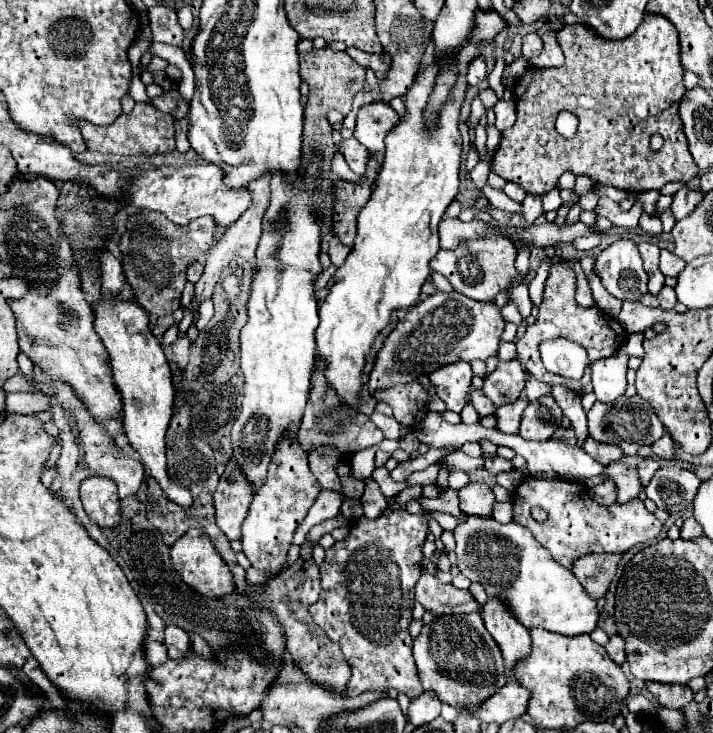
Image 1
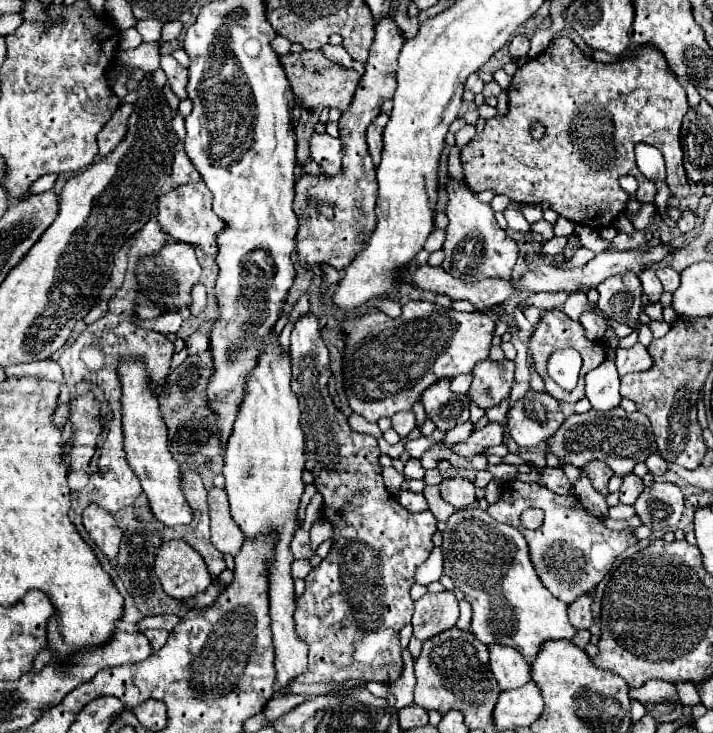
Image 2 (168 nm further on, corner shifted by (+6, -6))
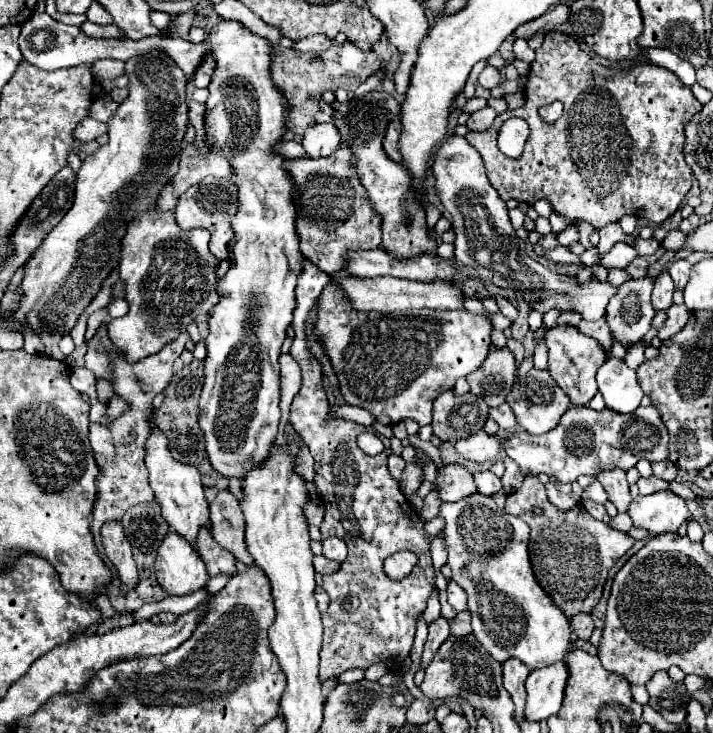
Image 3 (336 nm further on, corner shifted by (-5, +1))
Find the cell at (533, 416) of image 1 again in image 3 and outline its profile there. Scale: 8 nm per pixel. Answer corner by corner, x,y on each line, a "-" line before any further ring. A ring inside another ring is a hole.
535,368
525,378
517,380
511,394
507,396
507,402
513,408
519,426
529,434
545,434
545,432
553,430
559,424
559,418
571,408
571,400
555,384
555,380
549,376
549,372
547,370
535,370

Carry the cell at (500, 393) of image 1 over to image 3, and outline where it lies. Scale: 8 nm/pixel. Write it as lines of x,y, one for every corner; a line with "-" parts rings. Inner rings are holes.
509,348
491,350
483,366
467,376
473,394
479,394
491,408
501,406
515,384
515,356

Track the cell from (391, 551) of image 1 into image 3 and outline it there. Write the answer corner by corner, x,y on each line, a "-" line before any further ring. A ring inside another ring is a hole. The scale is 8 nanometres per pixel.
309,260
303,264
303,274
299,276
295,292
295,338
291,346
291,356
299,362
303,376
303,386
291,404
291,424
315,458
315,484
325,504
321,534
339,536
349,548
349,556
341,564
341,570
323,576
323,588
329,594
331,604
323,614
325,636
321,646
321,682
331,676
339,676
345,670
367,670
377,662
383,662
391,672
399,672
413,646
417,616
425,610
435,584
429,552
431,538
425,532
425,520
411,510
399,482
395,482
387,470
387,456
391,454
389,440
375,428
365,428
331,412
331,404
323,388
323,368
307,348
307,318
329,280
329,274
323,274
-
361,432
377,434
385,444
385,450
377,456
367,456
357,446
357,436
-
403,550
413,552
419,560
409,576
403,580
391,580
383,572
383,562
387,556

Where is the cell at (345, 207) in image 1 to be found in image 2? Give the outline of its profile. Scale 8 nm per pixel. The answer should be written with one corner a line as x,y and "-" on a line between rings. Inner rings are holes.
382,19
380,25
376,25
376,37
370,49
370,57
366,63
364,77
360,79
360,85
354,93
352,103
340,117
340,141
344,145
344,161
342,161
342,173
330,177
330,175
308,175
302,173
296,179
296,195
294,195
294,213
298,215
300,229
296,237
296,253
298,261
304,269
316,271
322,265
330,265
336,271
346,269
352,263
352,257
356,255
356,233
360,229
372,229
376,225
376,169
370,159
368,147
366,147
366,127
376,119
380,113
380,105
394,97
396,89
396,61
398,53
404,45
404,37
400,35
396,23
392,19

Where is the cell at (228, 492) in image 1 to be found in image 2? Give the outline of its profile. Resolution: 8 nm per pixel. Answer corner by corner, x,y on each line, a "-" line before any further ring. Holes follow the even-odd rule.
210,489
208,491
208,511
210,511
210,543
224,555
236,557
244,535
240,533
240,527
230,515
228,509
228,497
224,489

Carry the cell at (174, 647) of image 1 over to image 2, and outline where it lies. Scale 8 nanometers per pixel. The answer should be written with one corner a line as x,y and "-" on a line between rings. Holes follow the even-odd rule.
148,629
148,631
144,631
144,635
148,637
152,649
160,649
166,645
166,639
170,633
166,629

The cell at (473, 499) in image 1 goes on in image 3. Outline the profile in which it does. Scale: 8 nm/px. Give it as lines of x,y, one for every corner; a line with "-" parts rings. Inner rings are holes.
449,464
439,470
435,490
439,492
439,498
443,502
457,502
461,498
475,494
477,486
475,486
473,474
465,466

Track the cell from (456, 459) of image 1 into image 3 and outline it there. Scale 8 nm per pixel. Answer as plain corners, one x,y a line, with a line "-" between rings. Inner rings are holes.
571,406
563,414
557,428
547,434
533,436
527,432
511,432
505,440
505,452
517,462
523,476
527,474
549,474
559,482
575,482
577,476
595,476
607,468
633,468
641,458
649,462
667,458
667,428
655,406
639,406
631,414
619,414
615,410
593,410
589,406

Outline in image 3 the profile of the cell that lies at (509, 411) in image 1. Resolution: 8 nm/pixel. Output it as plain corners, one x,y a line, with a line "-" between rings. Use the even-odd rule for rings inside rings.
479,430
475,434
463,436
455,442
455,450
473,462
493,462
501,450
501,438
499,434
487,434
485,430

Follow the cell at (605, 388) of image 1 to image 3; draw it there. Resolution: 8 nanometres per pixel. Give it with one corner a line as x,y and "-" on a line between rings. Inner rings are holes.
607,358
603,362
597,372
597,386
607,408
621,414
635,412
645,396
637,382
635,370
631,370
621,358

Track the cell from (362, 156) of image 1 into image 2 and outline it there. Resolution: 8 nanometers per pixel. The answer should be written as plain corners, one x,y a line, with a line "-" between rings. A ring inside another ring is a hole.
312,133
310,157
324,169
326,175
336,175
342,171
342,143
328,133

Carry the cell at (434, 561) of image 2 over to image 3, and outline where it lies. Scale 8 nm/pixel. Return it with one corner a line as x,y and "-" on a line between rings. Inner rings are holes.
433,590
431,592
431,596
429,596
429,602
427,602
427,608
425,608
425,620
427,620
427,624
429,622
433,622
439,614
441,614
441,604
439,604
439,592
437,590

